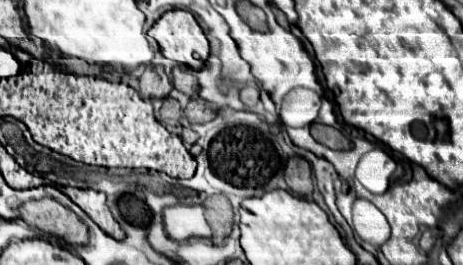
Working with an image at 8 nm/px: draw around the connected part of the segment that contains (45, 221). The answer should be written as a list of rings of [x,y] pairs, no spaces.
[[[43,197],[37,201],[31,199],[23,203],[17,211],[19,211],[19,217],[29,227],[37,227],[45,233],[57,235],[73,245],[87,243],[87,227],[79,221],[79,217],[71,209],[63,207],[51,197]]]

